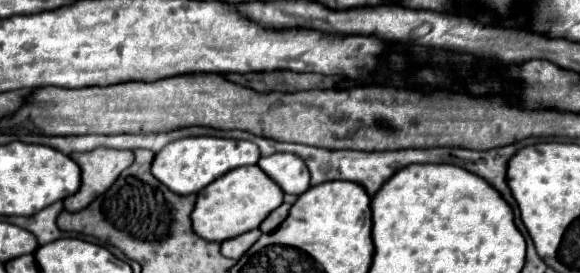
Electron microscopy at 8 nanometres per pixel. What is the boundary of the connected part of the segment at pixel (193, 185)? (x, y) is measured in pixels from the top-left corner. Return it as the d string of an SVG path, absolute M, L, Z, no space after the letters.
M190 136L164 146L160 154L156 154L152 162L152 174L166 184L176 194L198 194L202 188L212 184L216 178L224 176L226 172L250 166L260 160L260 150L250 140L226 140L214 136Z

